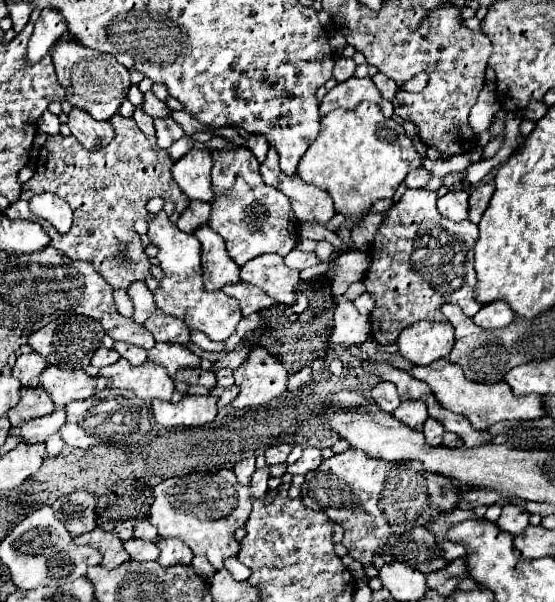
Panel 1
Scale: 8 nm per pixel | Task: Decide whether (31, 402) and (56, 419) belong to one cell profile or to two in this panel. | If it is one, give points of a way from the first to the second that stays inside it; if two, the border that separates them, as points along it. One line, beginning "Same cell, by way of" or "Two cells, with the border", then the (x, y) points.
Two cells, with the border (11, 426), (19, 426), (28, 420), (47, 416), (57, 409)

